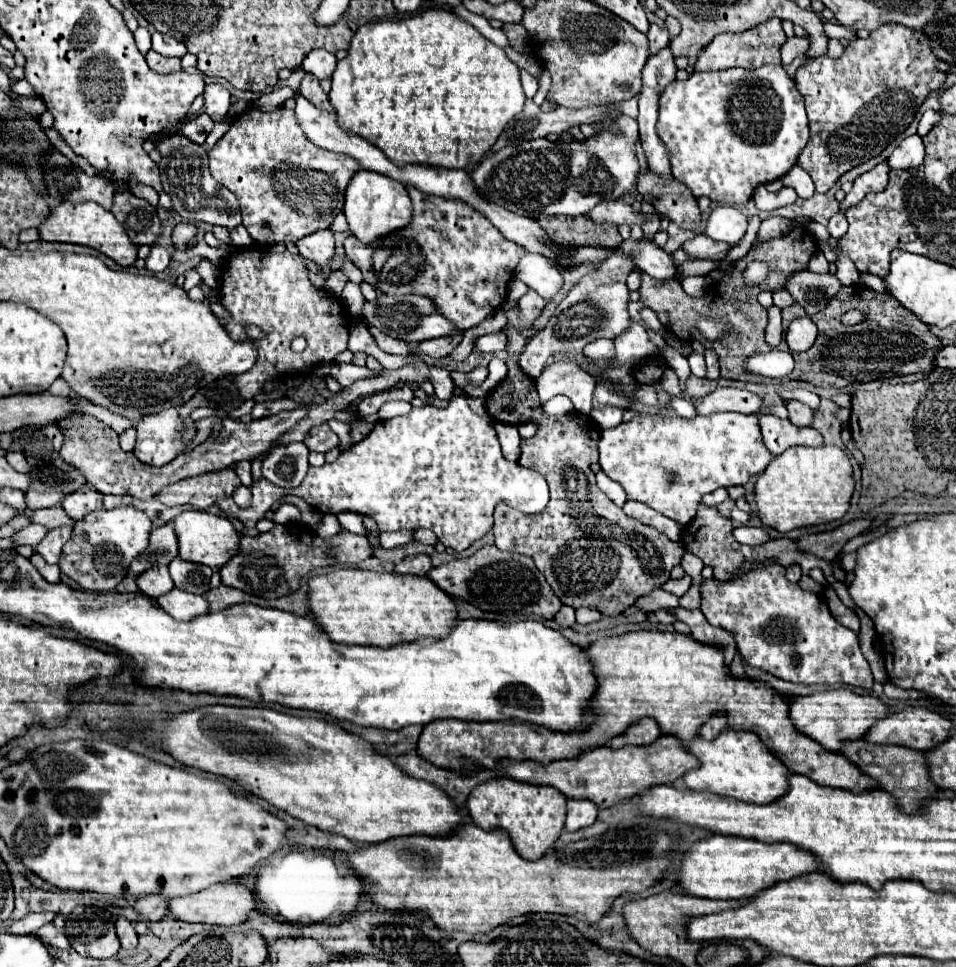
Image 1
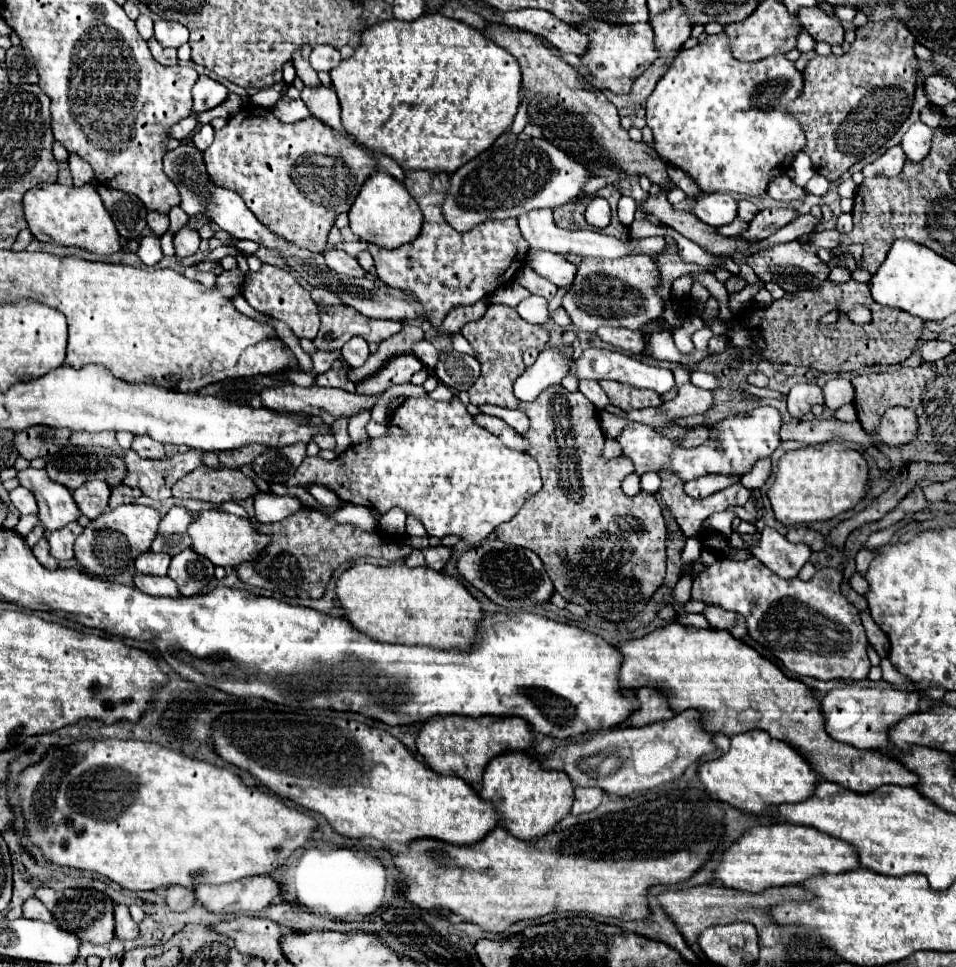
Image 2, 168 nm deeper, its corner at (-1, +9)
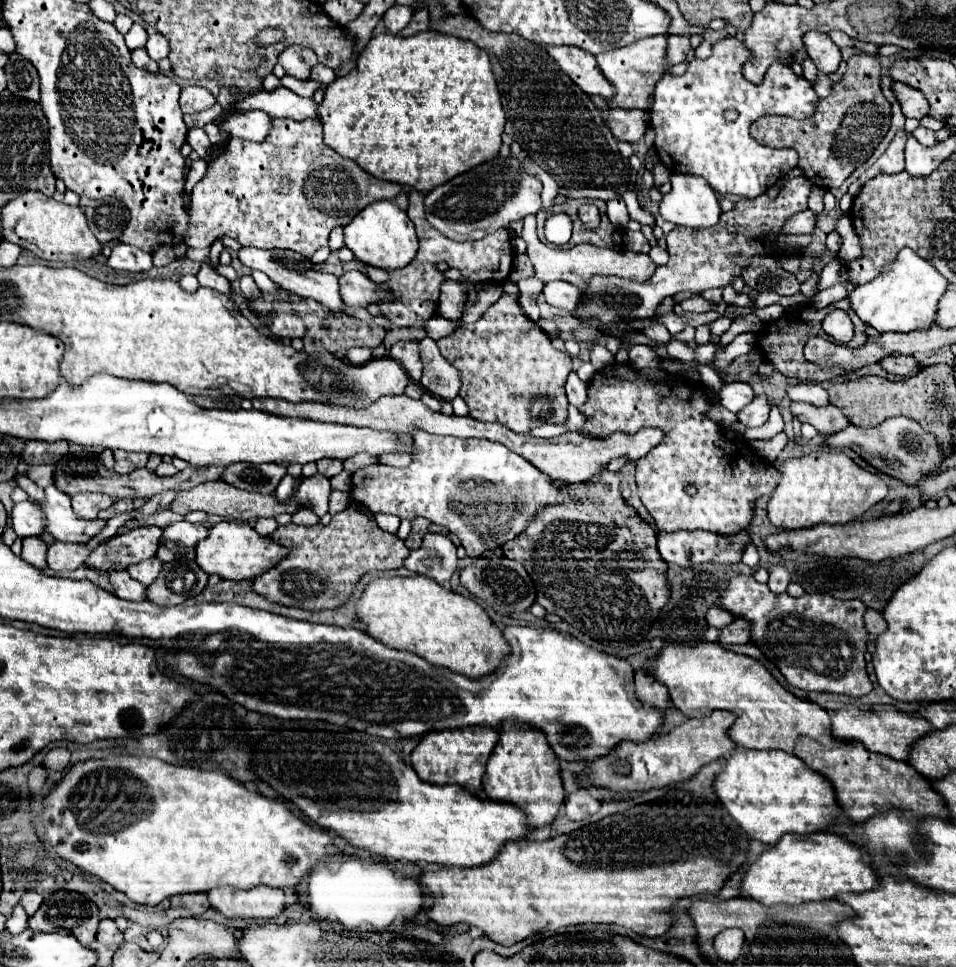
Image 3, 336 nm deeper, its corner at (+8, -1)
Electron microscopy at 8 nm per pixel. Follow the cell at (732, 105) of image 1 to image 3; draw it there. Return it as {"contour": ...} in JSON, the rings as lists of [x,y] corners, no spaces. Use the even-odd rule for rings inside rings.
{"contour":[[[736,38],[718,40],[716,44],[712,44],[712,56],[704,60],[694,58],[682,76],[674,76],[668,72],[662,76],[662,80],[658,80],[648,114],[650,114],[650,128],[656,132],[656,140],[654,140],[656,154],[670,172],[700,176],[710,184],[714,192],[722,196],[736,194],[744,198],[756,198],[764,194],[770,186],[774,186],[792,168],[798,166],[798,153],[792,148],[776,150],[776,148],[766,148],[758,144],[750,136],[750,124],[764,114],[808,118],[814,114],[814,104],[818,102],[818,96],[812,90],[812,84],[806,78],[796,76],[792,68],[786,64],[772,64],[768,72],[764,74],[762,84],[748,82],[742,76],[742,64],[746,62],[746,58],[748,58],[748,50],[744,48],[740,40]],[[730,108],[738,110],[738,120],[734,122],[728,122],[724,118],[724,110],[730,110]]]}

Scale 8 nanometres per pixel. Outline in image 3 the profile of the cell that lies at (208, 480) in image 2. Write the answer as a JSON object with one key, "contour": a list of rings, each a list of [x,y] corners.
{"contour":[[[216,480],[216,482],[204,482],[204,484],[198,484],[190,490],[182,490],[182,492],[176,492],[176,498],[174,502],[170,504],[172,512],[178,512],[178,514],[188,514],[192,510],[204,510],[208,514],[216,514],[216,516],[224,516],[224,518],[230,518],[230,520],[240,520],[240,522],[246,522],[250,518],[268,518],[268,516],[276,516],[280,512],[288,512],[288,514],[294,514],[300,510],[300,506],[296,504],[294,498],[286,500],[286,502],[278,502],[276,496],[264,496],[264,494],[258,494],[258,492],[246,492],[246,490],[238,490],[234,486],[230,486],[228,482],[224,480]]]}

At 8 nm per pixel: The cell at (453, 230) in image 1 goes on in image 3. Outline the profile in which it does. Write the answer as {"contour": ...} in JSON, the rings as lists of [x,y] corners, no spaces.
{"contour":[[[410,190],[408,192],[408,216],[416,226],[416,234],[420,240],[420,248],[410,264],[404,268],[388,270],[388,280],[380,282],[378,286],[382,292],[390,292],[392,300],[382,300],[378,302],[380,312],[396,326],[414,326],[414,324],[426,324],[438,308],[438,296],[440,296],[440,286],[446,282],[446,276],[442,270],[438,270],[440,262],[446,262],[450,268],[456,268],[464,280],[458,280],[464,286],[464,292],[468,292],[476,284],[486,284],[494,280],[494,274],[502,270],[502,282],[508,280],[510,270],[512,270],[512,260],[514,260],[514,248],[512,248],[512,234],[502,228],[490,236],[484,236],[482,240],[474,242],[452,242],[450,238],[442,236],[438,230],[434,230],[424,212],[424,192]]]}

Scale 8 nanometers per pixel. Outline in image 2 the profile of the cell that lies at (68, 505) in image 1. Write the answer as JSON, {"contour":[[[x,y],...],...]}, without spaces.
{"contour":[[[91,480],[87,484],[83,484],[81,488],[77,488],[73,492],[73,498],[79,506],[79,510],[95,520],[99,514],[103,514],[107,510],[107,502],[109,502],[109,494],[111,494],[111,488],[107,482],[103,480]]]}

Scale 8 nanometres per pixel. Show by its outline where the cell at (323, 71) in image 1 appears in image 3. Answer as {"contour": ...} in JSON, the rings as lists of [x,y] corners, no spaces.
{"contour":[[[316,64],[316,66],[312,68],[312,76],[310,76],[310,78],[316,80],[316,82],[320,82],[320,84],[330,84],[330,82],[336,78],[336,74],[334,74],[332,68],[326,68],[326,66],[322,66],[322,64]]]}

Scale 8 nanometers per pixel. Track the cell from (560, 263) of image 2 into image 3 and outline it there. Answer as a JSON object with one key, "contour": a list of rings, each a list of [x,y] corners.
{"contour":[[[554,280],[554,282],[544,284],[542,294],[548,304],[564,308],[564,310],[574,310],[574,304],[578,304],[580,288],[564,280]]]}

